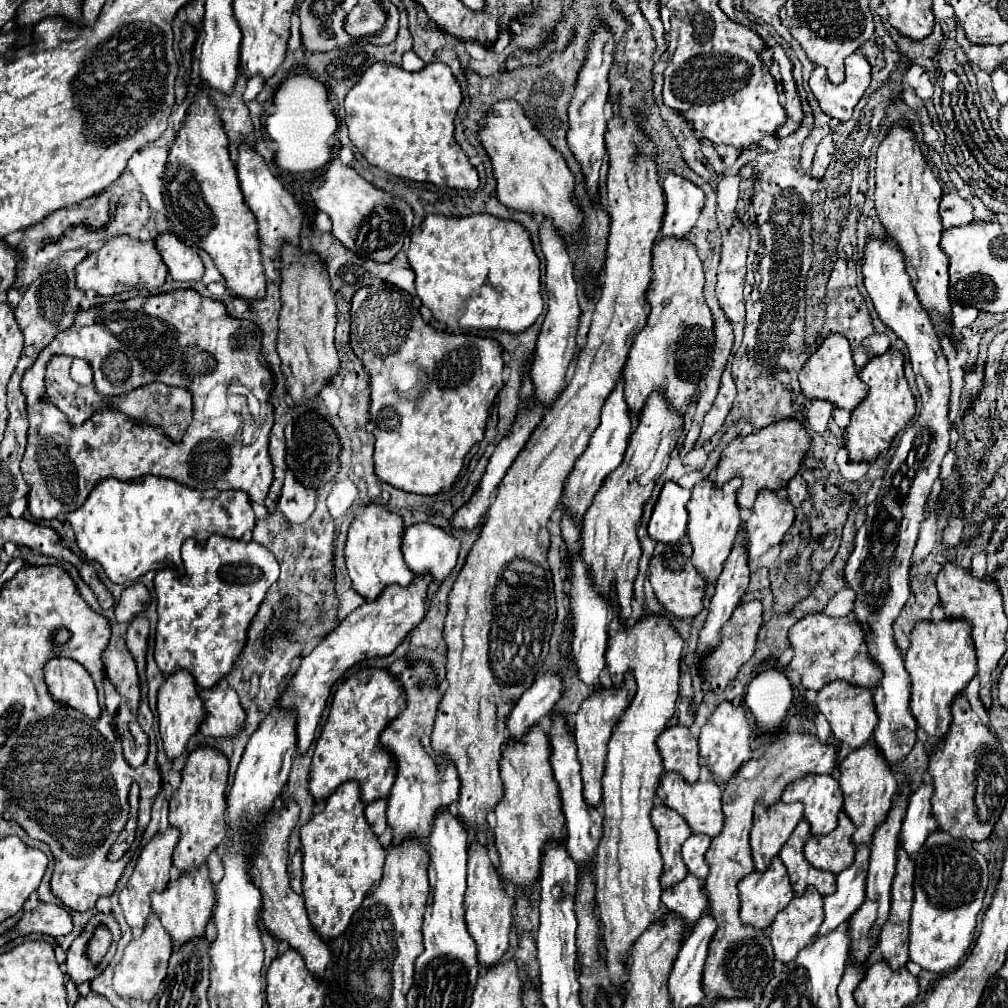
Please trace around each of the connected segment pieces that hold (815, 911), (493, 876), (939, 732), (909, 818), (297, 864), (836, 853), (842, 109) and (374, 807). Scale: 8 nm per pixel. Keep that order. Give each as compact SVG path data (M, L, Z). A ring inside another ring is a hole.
M807 887L805 895L793 897L791 903L779 911L769 927L769 939L775 959L789 963L797 953L815 939L823 923L823 897L815 887Z
M477 839L469 845L469 861L467 861L467 891L465 891L465 921L471 937L477 943L477 959L481 965L495 965L505 951L509 949L509 931L513 925L513 905L515 899L509 897L501 885L499 873L493 867L487 847Z
M965 619L917 621L911 631L911 645L905 655L905 669L911 675L911 713L935 747L949 731L951 701L973 679L977 653L971 637L971 623Z
M923 783L911 797L907 815L901 827L901 847L911 855L919 851L925 843L927 835L937 829L935 815L931 813L931 797L933 797L933 783Z
M297 851L291 859L289 865L289 877L291 877L291 887L301 895L301 851Z
M841 811L837 829L831 831L831 835L811 835L807 839L805 859L817 869L839 875L855 859L855 845L851 841L853 831L855 831L855 825Z
M851 53L847 57L847 75L841 85L833 85L823 67L815 67L809 79L809 87L815 93L819 107L825 115L839 121L849 121L853 107L863 97L871 81L871 65L863 53Z
M379 799L375 803L369 803L365 807L365 819L371 825L373 833L379 837L385 829L387 829L387 817L385 817L385 809L387 809L387 801Z

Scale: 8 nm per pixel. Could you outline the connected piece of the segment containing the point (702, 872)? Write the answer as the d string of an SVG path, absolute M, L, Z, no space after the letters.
M691 835L683 843L683 861L685 861L689 873L693 873L701 879L705 879L709 875L709 865L705 861L709 843L711 843L711 837L707 837L707 835Z

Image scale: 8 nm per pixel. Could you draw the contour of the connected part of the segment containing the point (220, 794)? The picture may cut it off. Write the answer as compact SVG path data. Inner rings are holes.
M195 749L189 753L181 773L181 785L169 801L169 823L181 831L179 843L173 853L173 865L179 873L203 865L209 853L215 851L217 845L225 839L225 791L229 761L217 749Z

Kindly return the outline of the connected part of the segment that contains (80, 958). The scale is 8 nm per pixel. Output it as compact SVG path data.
M71 945L67 951L67 975L75 985L81 985L85 981L93 981L99 973L95 967L87 963L87 957L83 955L83 945Z

